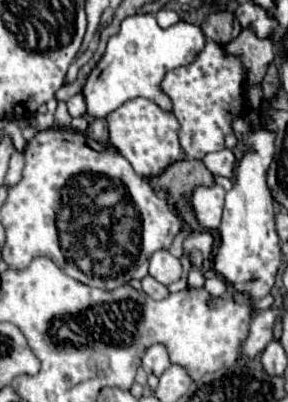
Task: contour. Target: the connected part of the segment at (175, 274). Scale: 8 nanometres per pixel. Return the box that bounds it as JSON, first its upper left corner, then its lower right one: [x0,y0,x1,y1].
[150,251,182,285]

